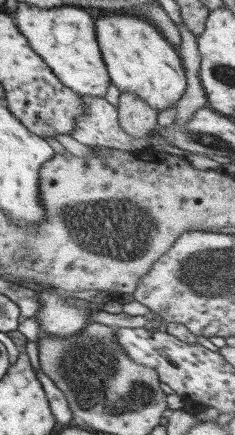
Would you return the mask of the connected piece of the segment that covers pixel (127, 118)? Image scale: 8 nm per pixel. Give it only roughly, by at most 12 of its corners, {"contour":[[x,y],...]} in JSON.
{"contour":[[120,92],[119,124],[141,138],[156,126],[156,110],[135,93]]}

